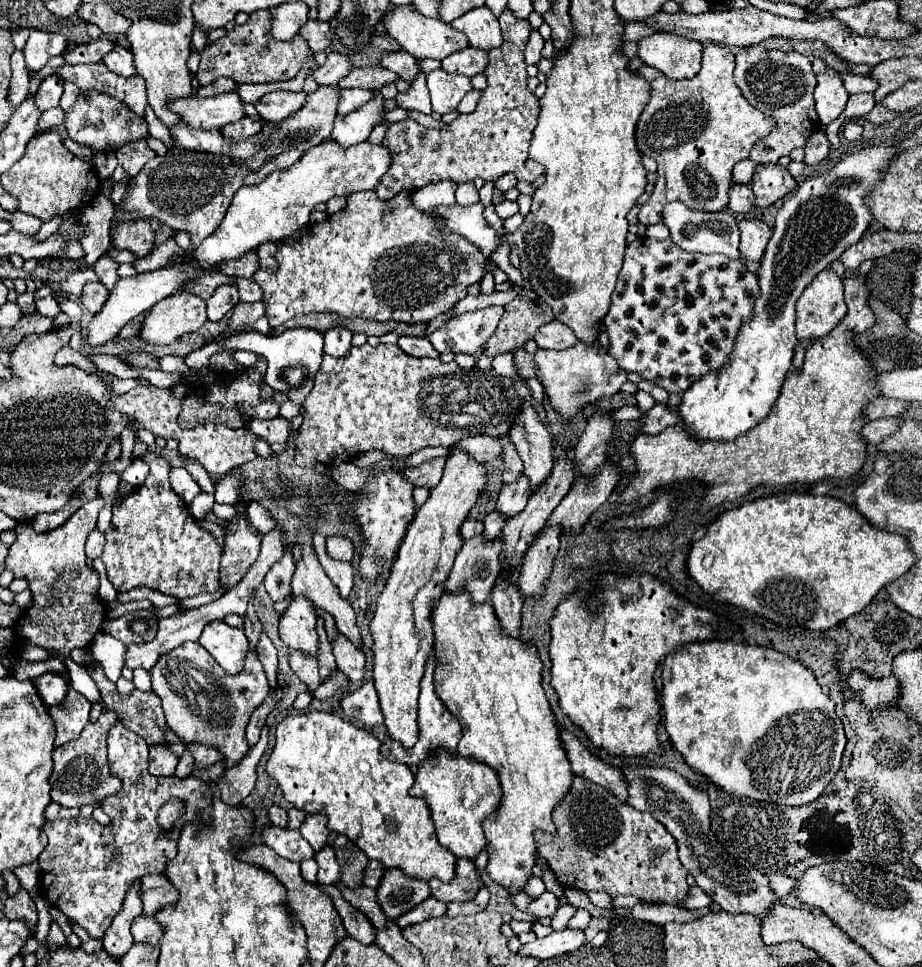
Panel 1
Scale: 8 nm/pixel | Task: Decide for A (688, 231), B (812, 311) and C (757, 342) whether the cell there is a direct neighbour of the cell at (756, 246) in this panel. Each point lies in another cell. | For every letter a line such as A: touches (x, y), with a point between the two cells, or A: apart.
A: touches (739, 239)
B: apart
C: touches (767, 244)

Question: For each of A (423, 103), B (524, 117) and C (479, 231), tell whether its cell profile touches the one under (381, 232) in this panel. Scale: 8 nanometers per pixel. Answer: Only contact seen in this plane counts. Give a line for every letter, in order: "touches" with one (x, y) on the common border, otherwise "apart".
A: apart
B: touches (388, 199)
C: touches (457, 235)

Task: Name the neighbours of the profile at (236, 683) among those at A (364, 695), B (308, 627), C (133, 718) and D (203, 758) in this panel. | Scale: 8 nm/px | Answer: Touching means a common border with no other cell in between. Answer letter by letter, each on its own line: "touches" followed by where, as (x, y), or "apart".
A: apart
B: apart
C: touches (161, 707)
D: touches (209, 747)

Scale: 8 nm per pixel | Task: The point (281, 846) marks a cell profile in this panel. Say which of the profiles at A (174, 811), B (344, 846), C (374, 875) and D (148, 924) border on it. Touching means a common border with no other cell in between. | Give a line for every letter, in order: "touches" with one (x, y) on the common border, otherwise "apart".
A: apart
B: apart
C: apart
D: apart

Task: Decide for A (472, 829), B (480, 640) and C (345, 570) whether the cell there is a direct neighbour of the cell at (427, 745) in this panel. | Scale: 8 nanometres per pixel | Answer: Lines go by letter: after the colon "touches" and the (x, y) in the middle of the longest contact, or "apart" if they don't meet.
A: touches (436, 750)
B: touches (447, 708)
C: apart

